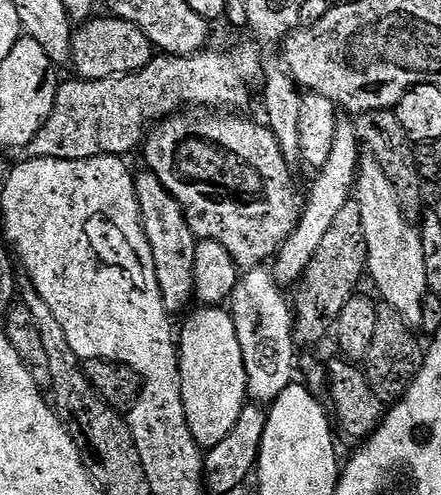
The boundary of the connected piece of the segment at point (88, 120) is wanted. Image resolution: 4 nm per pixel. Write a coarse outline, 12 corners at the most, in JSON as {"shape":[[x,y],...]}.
{"shape":[[154,55],[58,83],[30,160],[128,157],[182,111],[241,110],[262,61]]}

